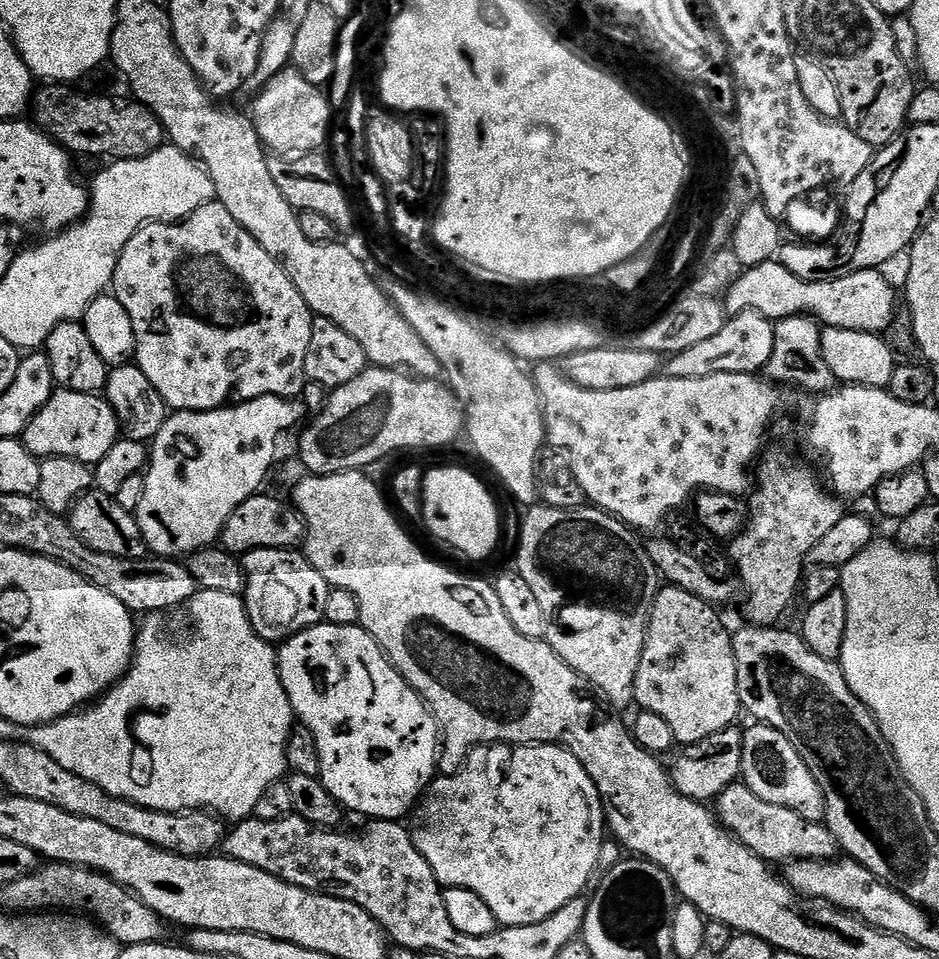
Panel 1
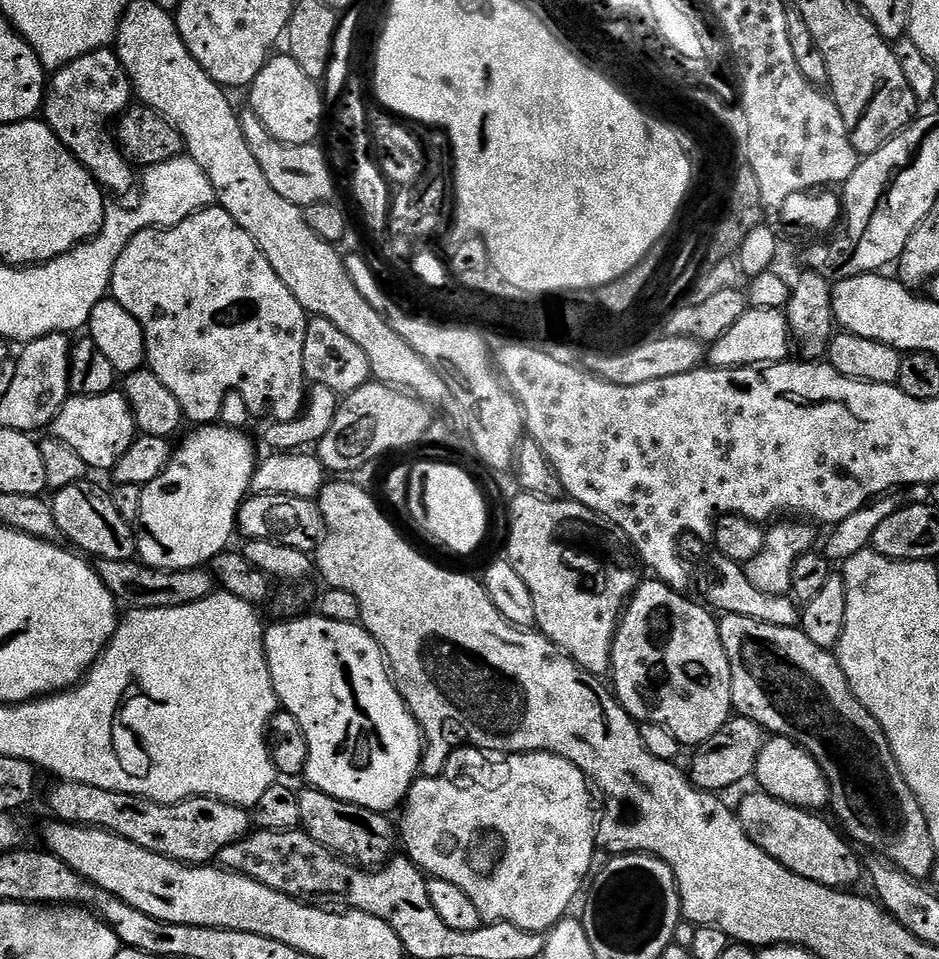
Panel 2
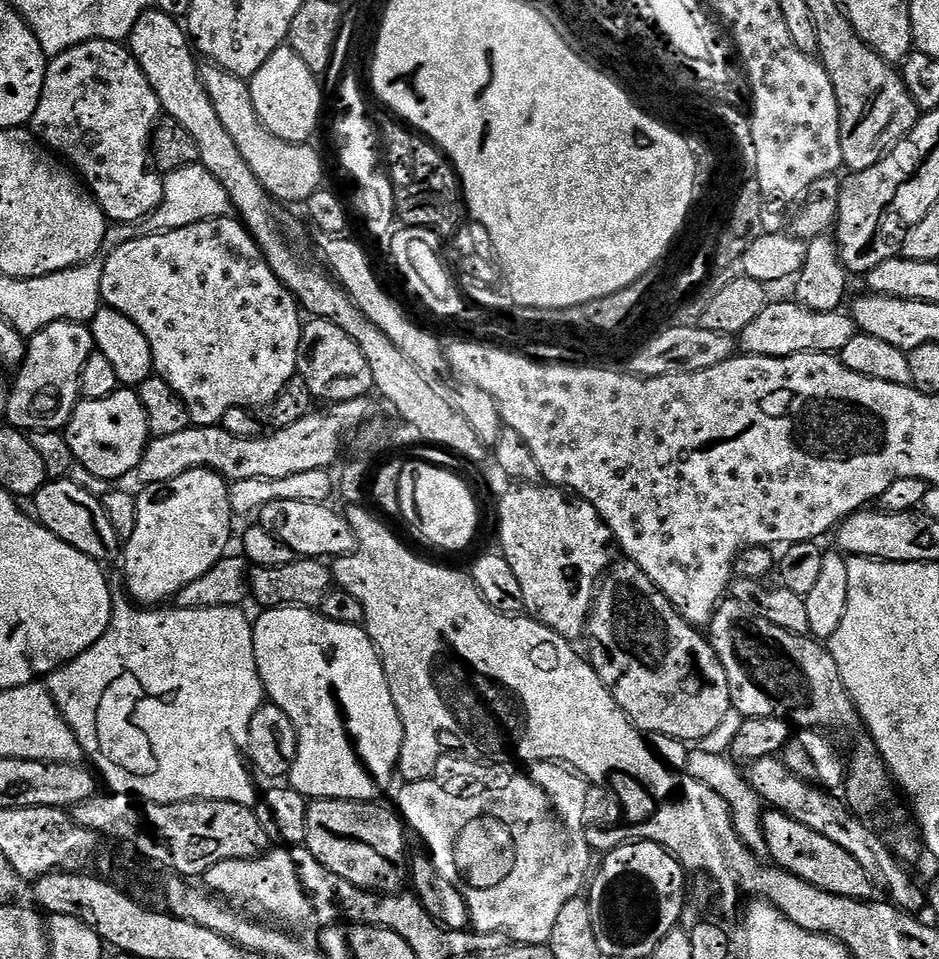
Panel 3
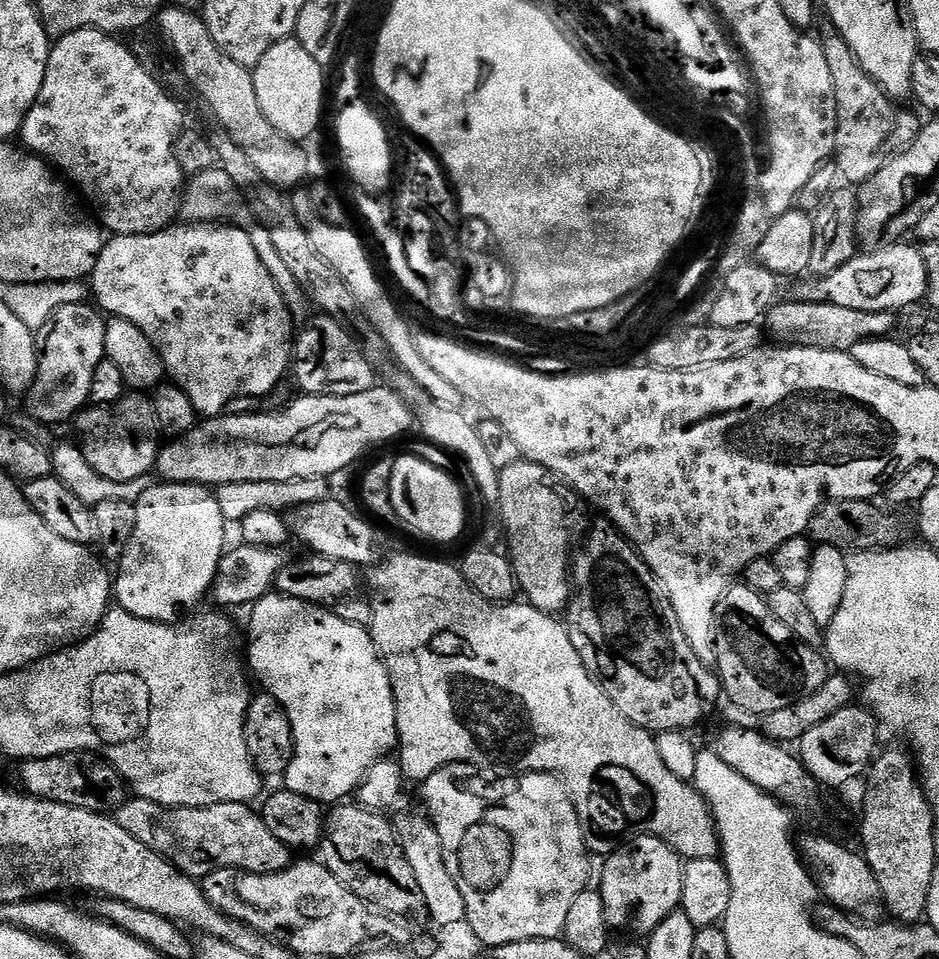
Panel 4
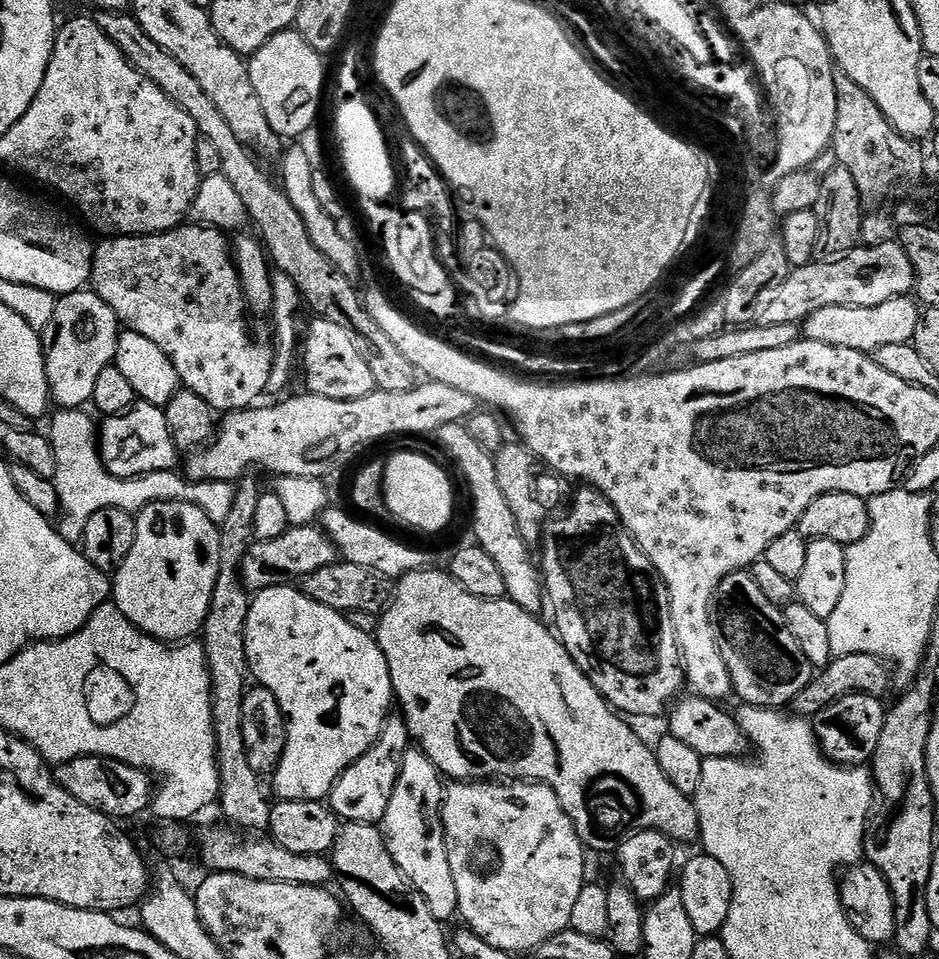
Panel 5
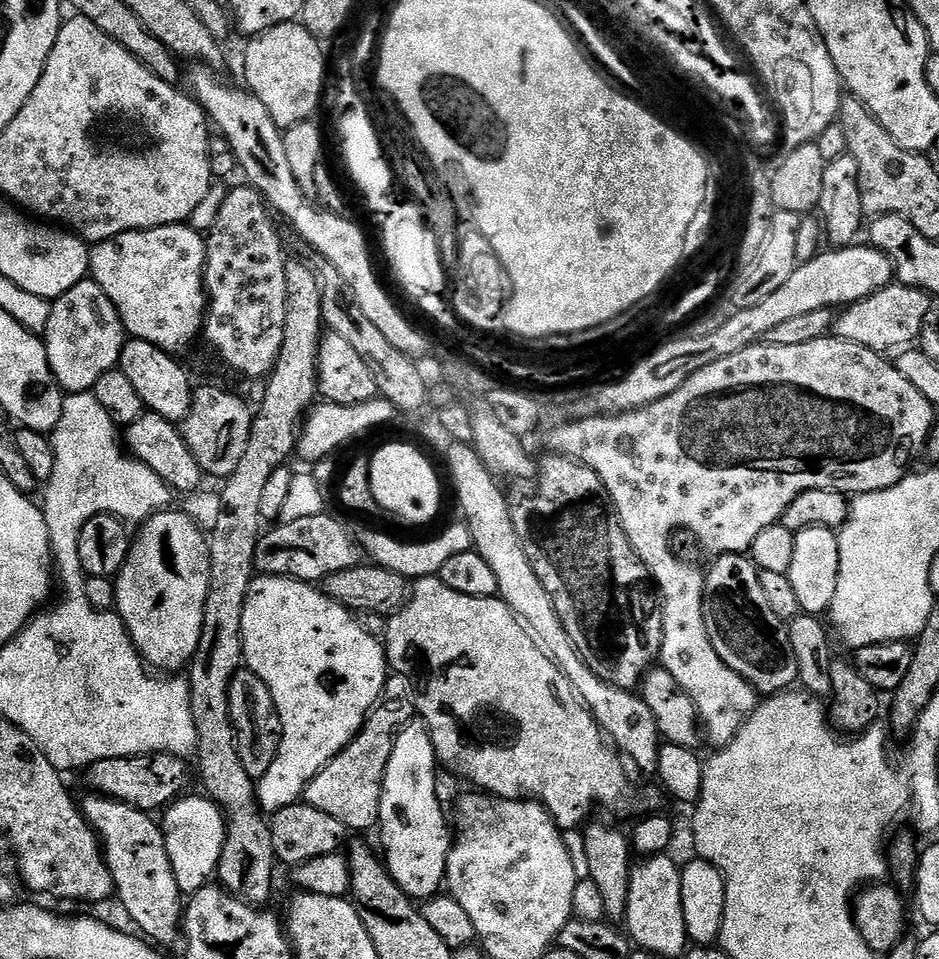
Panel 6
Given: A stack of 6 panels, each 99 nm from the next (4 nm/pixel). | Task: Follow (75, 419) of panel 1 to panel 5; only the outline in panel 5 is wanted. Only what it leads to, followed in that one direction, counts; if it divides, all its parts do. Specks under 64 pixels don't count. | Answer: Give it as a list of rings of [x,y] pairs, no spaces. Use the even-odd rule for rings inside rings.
[[[137,402],[122,414],[103,417],[98,428],[98,443],[106,470],[118,478],[135,480],[137,476],[170,472],[177,467],[178,449],[170,434],[170,426],[166,426],[166,414],[163,408],[153,404]]]

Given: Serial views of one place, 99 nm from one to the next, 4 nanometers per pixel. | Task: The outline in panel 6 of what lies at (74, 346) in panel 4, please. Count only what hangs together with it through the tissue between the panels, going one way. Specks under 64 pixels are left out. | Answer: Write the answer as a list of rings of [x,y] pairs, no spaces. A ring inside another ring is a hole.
[[[86,278],[74,286],[74,290],[51,301],[49,322],[44,328],[42,339],[48,351],[50,370],[65,393],[90,392],[102,374],[113,371],[119,365],[126,333],[118,310],[110,298],[106,298],[102,286]]]

